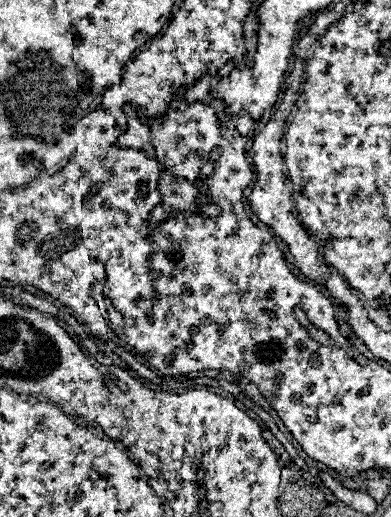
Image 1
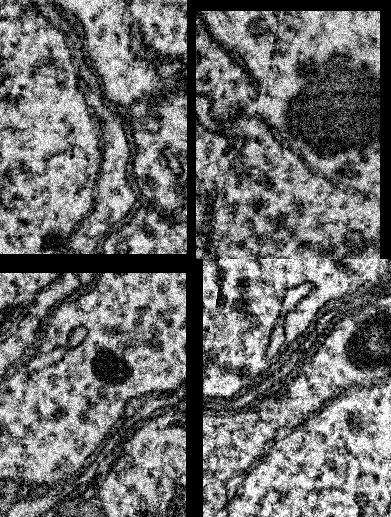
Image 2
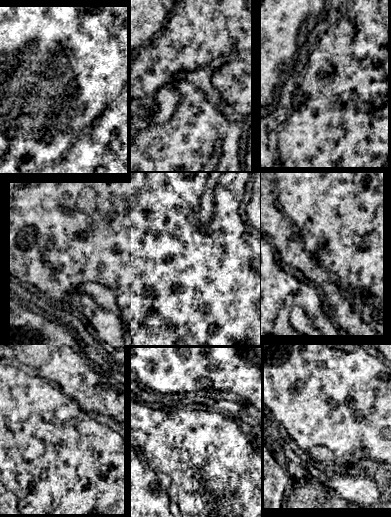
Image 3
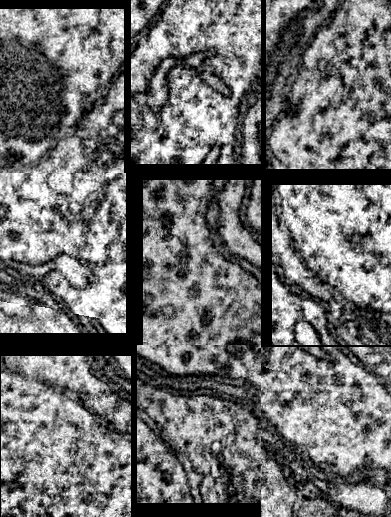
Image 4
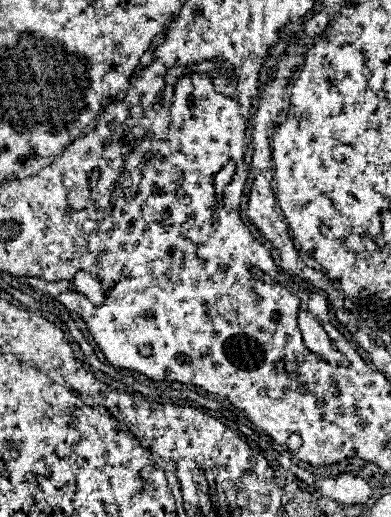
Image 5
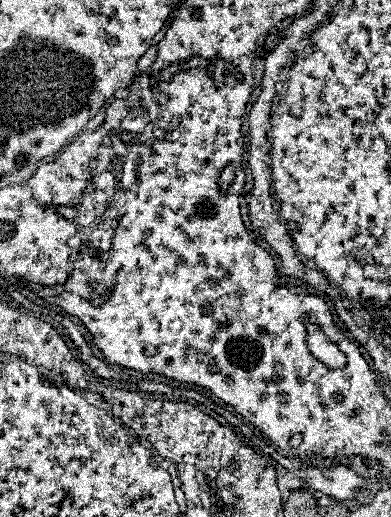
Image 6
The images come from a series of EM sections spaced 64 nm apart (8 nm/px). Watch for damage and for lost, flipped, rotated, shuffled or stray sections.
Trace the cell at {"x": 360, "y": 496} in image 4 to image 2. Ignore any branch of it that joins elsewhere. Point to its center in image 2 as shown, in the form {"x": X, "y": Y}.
{"x": 24, "y": 511}

